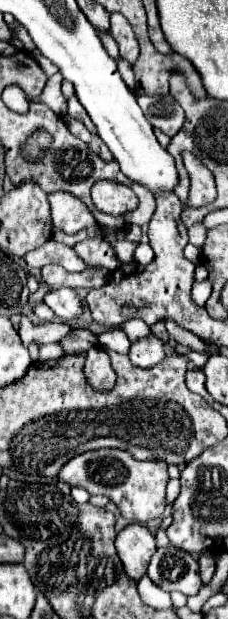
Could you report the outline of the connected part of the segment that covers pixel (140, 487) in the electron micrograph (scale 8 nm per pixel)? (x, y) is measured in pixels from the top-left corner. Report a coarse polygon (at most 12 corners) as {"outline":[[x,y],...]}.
{"outline":[[120,449],[72,457],[58,481],[110,497],[132,523],[160,519],[166,463]]}

